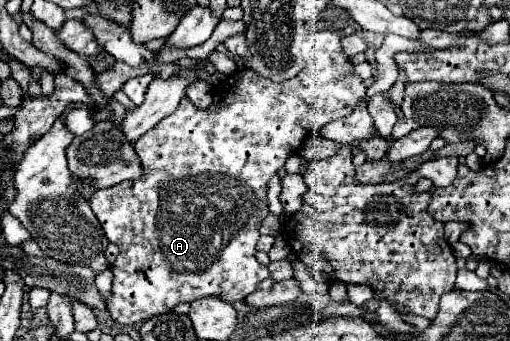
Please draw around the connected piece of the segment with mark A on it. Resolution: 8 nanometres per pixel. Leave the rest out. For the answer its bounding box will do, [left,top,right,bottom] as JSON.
[90,31,366,325]

